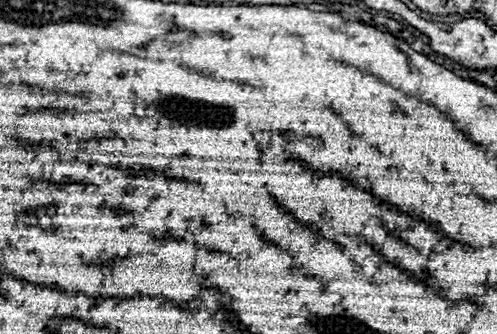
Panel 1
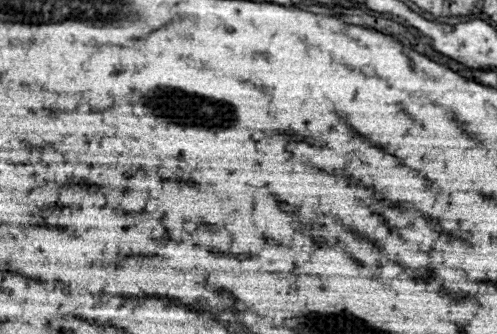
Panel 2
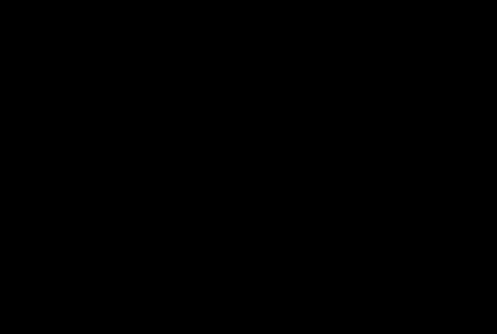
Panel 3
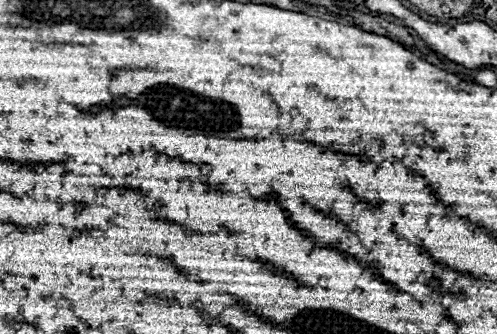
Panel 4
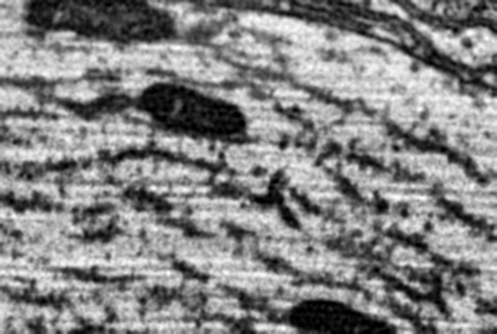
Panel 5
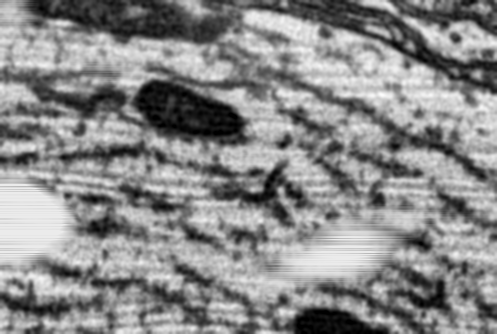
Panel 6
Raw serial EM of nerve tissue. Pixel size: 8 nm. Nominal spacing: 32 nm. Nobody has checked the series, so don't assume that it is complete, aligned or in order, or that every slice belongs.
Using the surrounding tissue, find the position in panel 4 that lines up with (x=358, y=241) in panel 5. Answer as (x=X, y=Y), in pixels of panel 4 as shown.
(x=358, y=242)

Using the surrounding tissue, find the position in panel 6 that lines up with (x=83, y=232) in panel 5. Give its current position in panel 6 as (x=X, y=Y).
(x=77, y=222)

